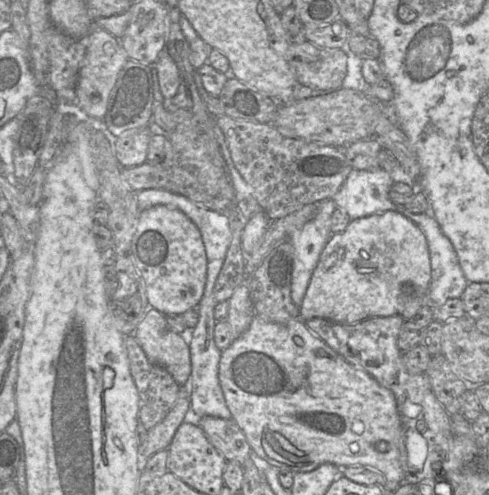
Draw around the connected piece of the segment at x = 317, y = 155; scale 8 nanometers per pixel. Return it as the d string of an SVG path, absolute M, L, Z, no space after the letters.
M227 115L216 117L215 124L224 134L236 169L252 188L257 202L271 221L296 212L305 205L332 199L352 171L342 148L287 138L282 136L272 124L238 120Z

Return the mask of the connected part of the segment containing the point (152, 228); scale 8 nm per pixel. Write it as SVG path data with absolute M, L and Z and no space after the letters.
M163 205L141 211L132 253L145 282L150 308L168 316L182 315L198 307L207 279L207 257L199 229L182 211Z

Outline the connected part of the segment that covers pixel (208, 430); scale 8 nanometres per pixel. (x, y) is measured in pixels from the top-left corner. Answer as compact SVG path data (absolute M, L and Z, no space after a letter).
M204 416L197 420L209 441L227 461L243 466L254 455L245 434L233 419Z

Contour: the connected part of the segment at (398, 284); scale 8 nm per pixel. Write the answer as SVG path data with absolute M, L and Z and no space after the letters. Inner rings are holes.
M396 211L378 212L373 215L351 220L343 232L331 234L325 248L323 249L317 267L311 277L309 286L304 296L303 302L299 307L300 318L306 322L312 318L322 318L340 324L356 324L368 318L390 317L401 315L404 320L412 320L415 314L423 305L430 304L427 301L427 293L431 282L430 255L426 237L423 231L409 218ZM409 286L413 293L408 295L404 288Z

